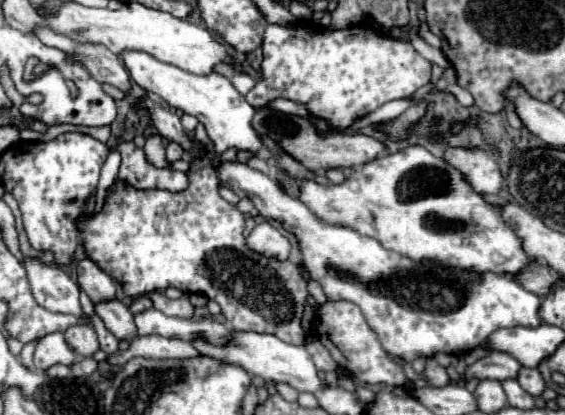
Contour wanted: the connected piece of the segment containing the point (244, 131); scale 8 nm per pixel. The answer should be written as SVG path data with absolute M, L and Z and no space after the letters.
M125 51L121 53L121 57L125 59L125 67L129 69L129 75L137 85L147 89L149 93L159 95L171 107L195 115L205 125L209 139L215 143L217 153L237 149L247 151L251 155L259 155L259 151L263 149L263 141L259 139L251 123L255 117L255 107L247 103L247 99L231 85L227 77L219 73L211 73L209 77L197 77L193 73L177 69L175 65L161 63L141 51Z

